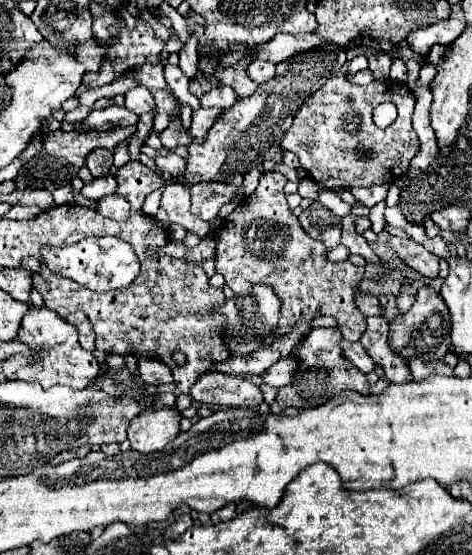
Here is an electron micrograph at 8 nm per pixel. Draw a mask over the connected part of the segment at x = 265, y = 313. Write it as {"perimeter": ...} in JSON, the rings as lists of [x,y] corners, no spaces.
{"perimeter":[[[255,285],[255,289],[251,291],[251,297],[227,299],[225,305],[215,307],[215,311],[227,317],[225,337],[227,337],[227,347],[231,349],[231,355],[247,355],[261,347],[259,337],[263,337],[263,333],[271,333],[271,329],[275,329],[279,321],[279,299],[275,297],[275,293],[271,293],[271,289]]]}

